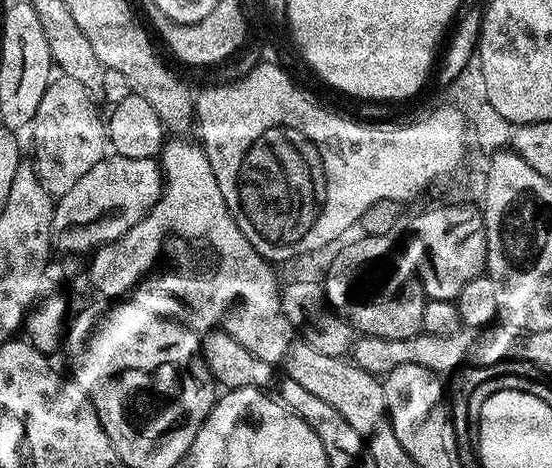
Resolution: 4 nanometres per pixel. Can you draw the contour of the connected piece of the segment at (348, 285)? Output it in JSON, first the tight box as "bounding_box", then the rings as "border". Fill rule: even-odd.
{"bounding_box":[322,235,424,338],"border":[[[361,235],[360,240],[352,240],[332,260],[328,273],[322,276],[324,293],[328,305],[336,309],[357,333],[378,338],[410,338],[422,331],[424,310],[424,287],[421,286],[411,260],[403,251],[400,252],[386,236]]]}

